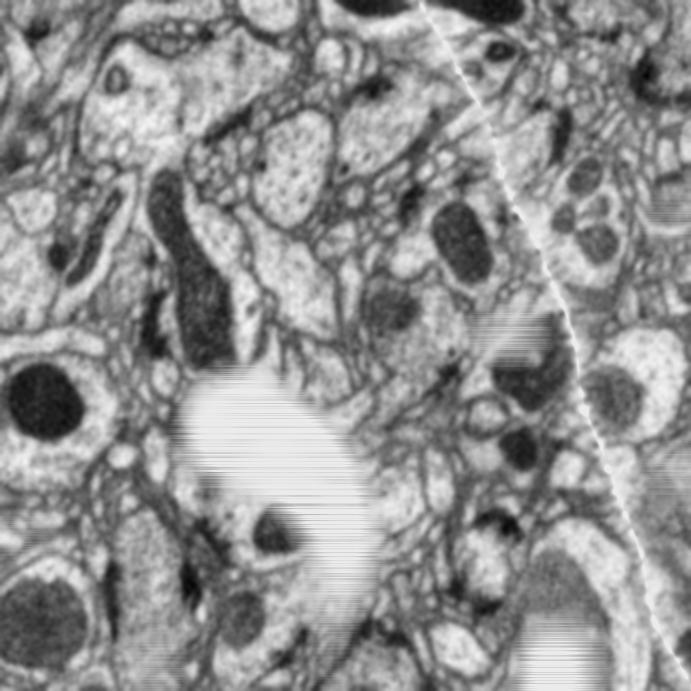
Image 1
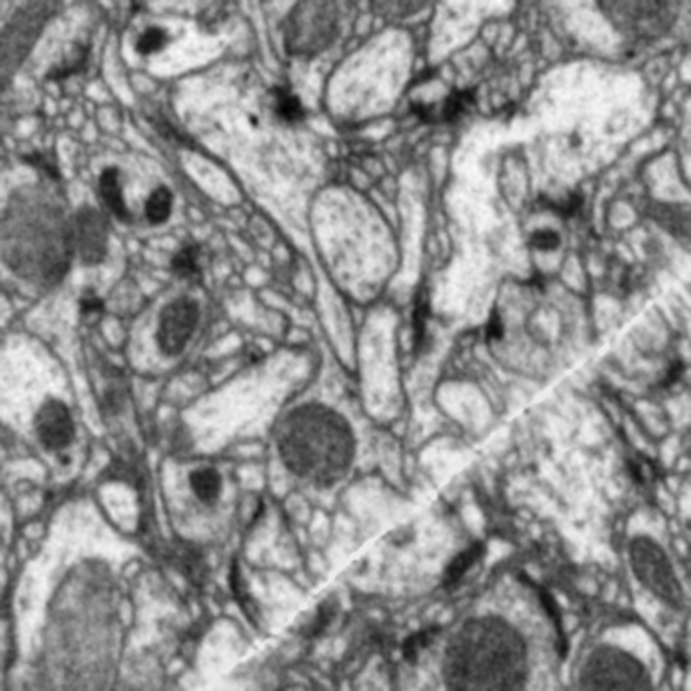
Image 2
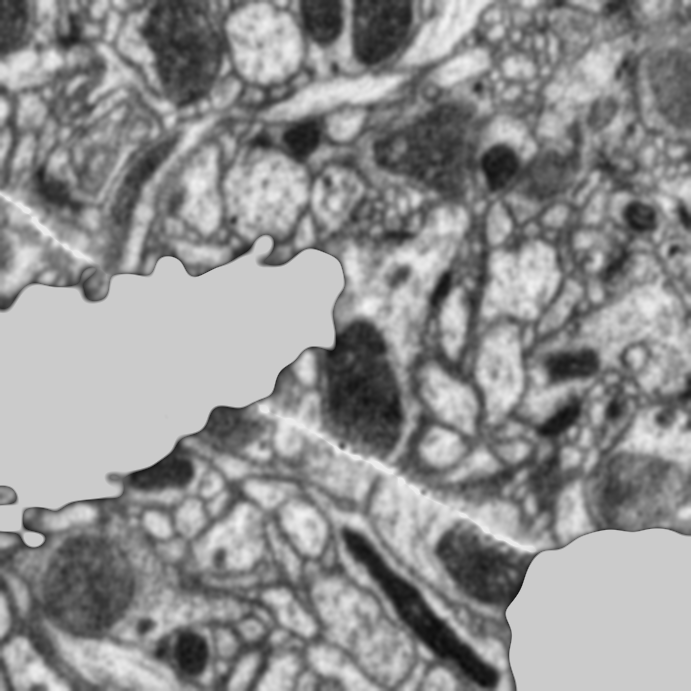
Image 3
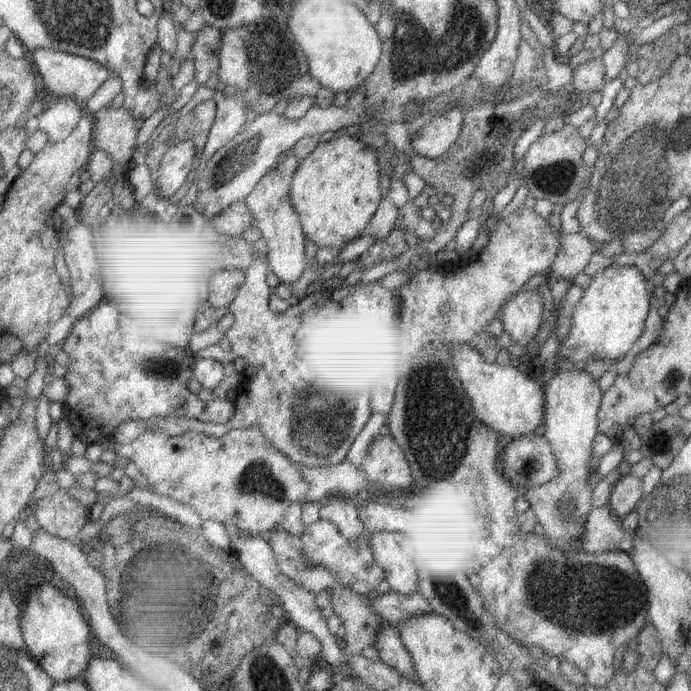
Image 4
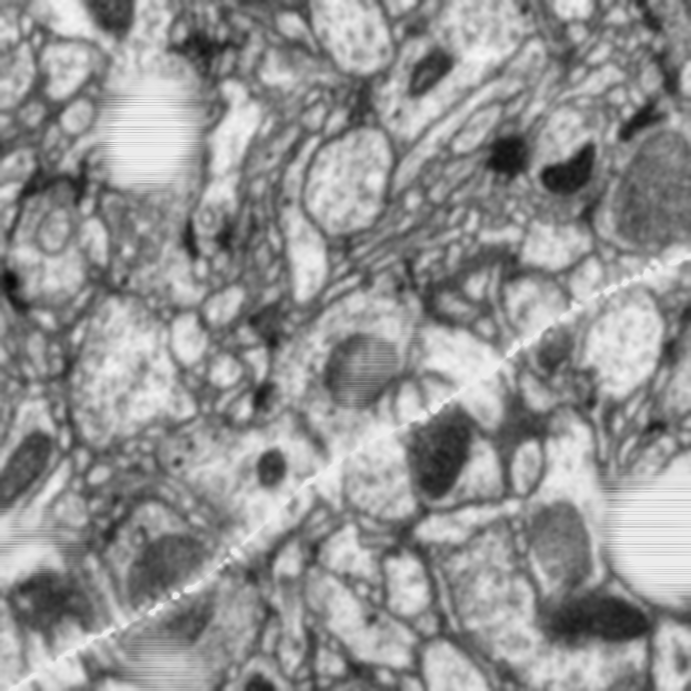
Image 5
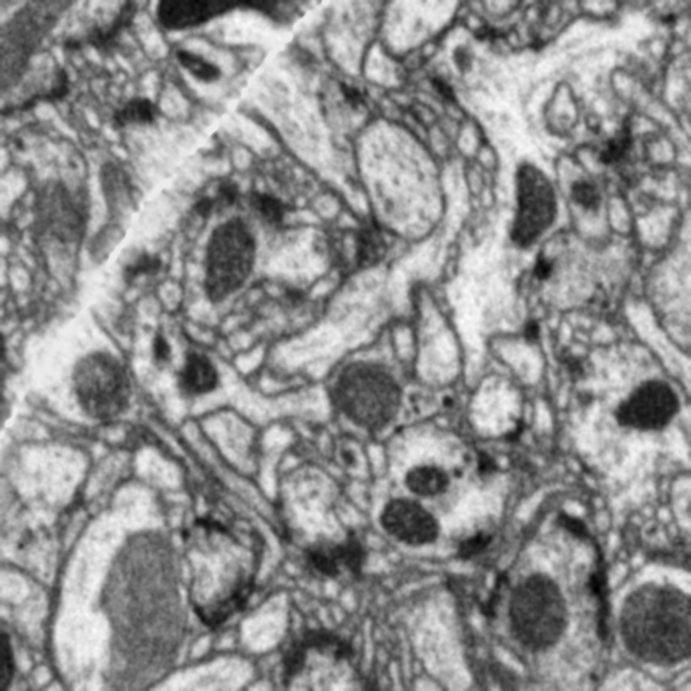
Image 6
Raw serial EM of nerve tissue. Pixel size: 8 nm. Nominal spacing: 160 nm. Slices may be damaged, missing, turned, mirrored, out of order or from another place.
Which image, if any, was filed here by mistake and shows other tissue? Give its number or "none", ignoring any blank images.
none

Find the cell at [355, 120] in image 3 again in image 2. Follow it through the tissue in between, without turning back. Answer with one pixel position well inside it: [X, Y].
[212, 178]

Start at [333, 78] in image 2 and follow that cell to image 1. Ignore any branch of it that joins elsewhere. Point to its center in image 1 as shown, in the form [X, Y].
[271, 1]

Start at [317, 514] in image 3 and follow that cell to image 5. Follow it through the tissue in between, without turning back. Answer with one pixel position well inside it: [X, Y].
[409, 590]

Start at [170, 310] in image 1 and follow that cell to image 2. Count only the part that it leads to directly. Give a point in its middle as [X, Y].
[579, 115]

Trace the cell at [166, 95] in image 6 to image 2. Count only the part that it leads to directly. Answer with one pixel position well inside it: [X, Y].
[113, 72]

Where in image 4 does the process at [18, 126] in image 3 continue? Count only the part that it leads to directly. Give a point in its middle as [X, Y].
[115, 131]

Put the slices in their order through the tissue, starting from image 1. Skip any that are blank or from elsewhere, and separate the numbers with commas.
1, 6, 2, 5, 4, 3

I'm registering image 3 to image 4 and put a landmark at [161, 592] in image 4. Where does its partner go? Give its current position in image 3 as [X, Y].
[91, 578]

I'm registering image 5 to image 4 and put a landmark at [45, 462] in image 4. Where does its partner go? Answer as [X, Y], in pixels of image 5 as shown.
[53, 455]

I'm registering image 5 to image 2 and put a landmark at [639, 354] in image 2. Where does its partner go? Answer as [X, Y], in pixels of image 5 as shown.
[59, 265]

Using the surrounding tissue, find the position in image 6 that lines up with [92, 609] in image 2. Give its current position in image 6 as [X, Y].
[155, 568]

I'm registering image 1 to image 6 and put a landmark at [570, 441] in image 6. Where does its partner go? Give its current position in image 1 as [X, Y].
[122, 441]

